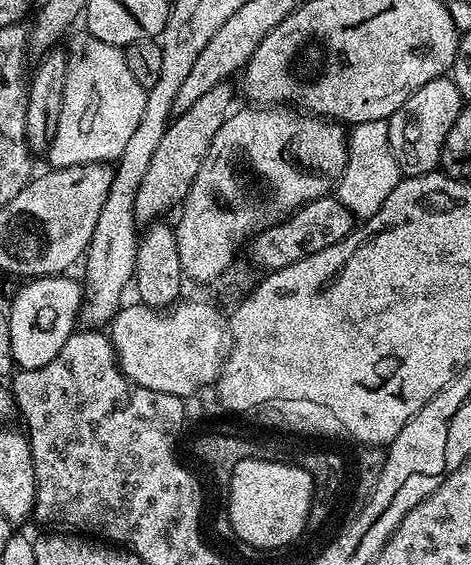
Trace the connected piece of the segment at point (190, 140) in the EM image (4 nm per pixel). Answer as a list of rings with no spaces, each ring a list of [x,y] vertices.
[[[222,85],[203,93],[191,109],[176,116],[170,122],[167,133],[159,141],[159,149],[151,157],[151,165],[143,177],[143,185],[139,185],[139,194],[135,197],[135,213],[138,220],[151,221],[163,211],[169,211],[173,206],[184,204],[187,193],[199,177],[199,169],[211,149],[211,141],[219,129],[223,129],[234,110],[233,91],[229,85]]]

